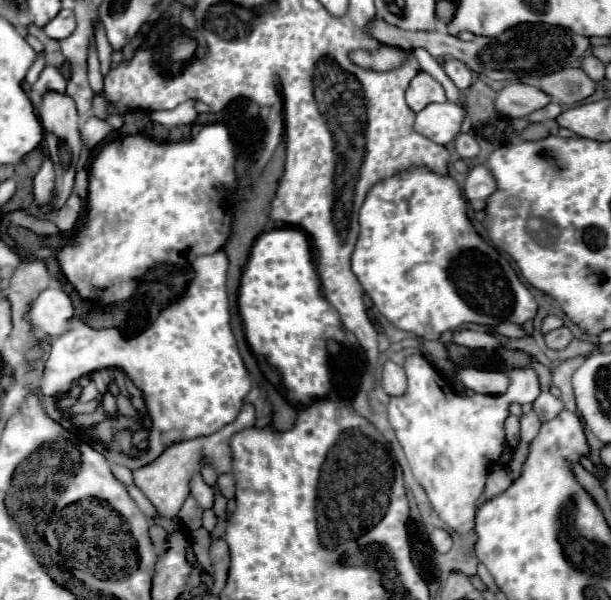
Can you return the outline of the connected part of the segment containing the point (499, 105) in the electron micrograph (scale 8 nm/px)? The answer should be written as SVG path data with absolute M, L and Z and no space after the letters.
M510 83L498 93L494 101L494 109L502 117L520 119L520 117L528 117L536 109L546 107L550 101L552 99L536 87L524 83Z

